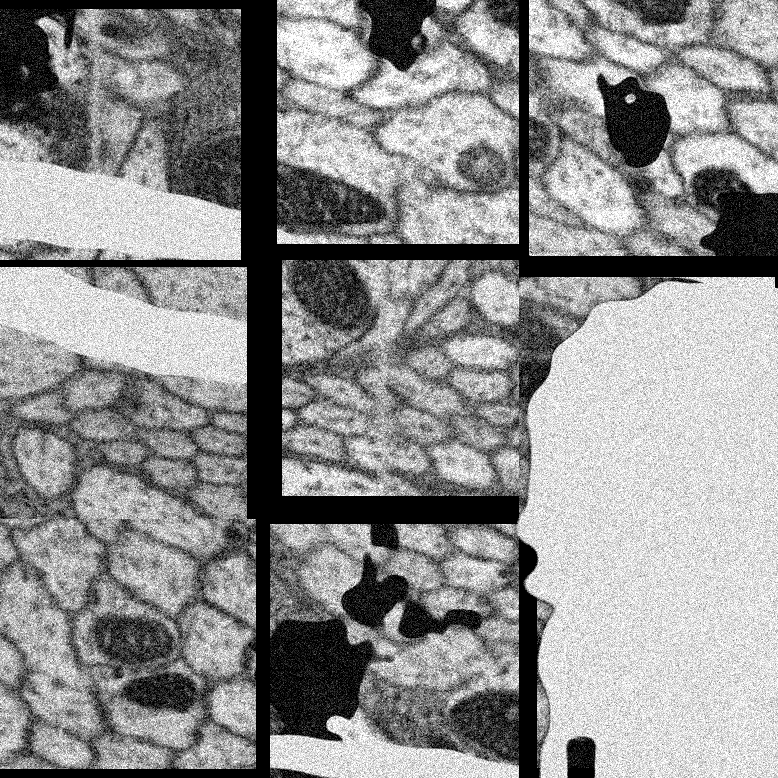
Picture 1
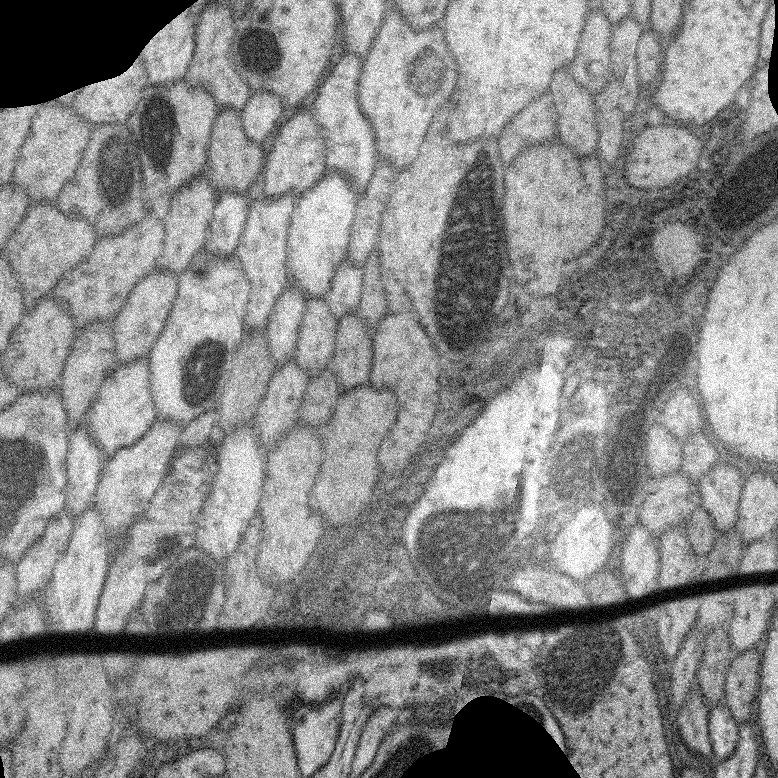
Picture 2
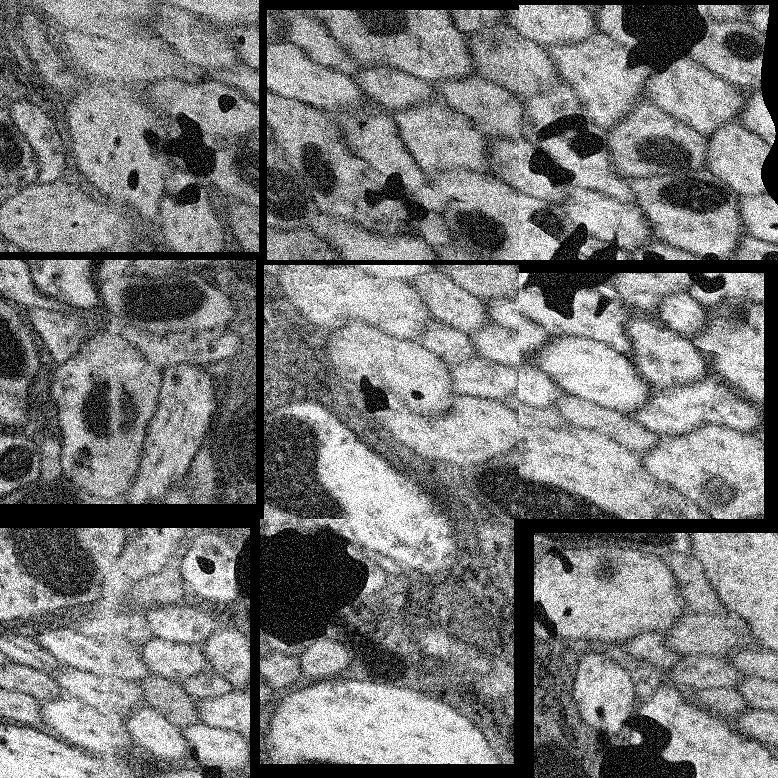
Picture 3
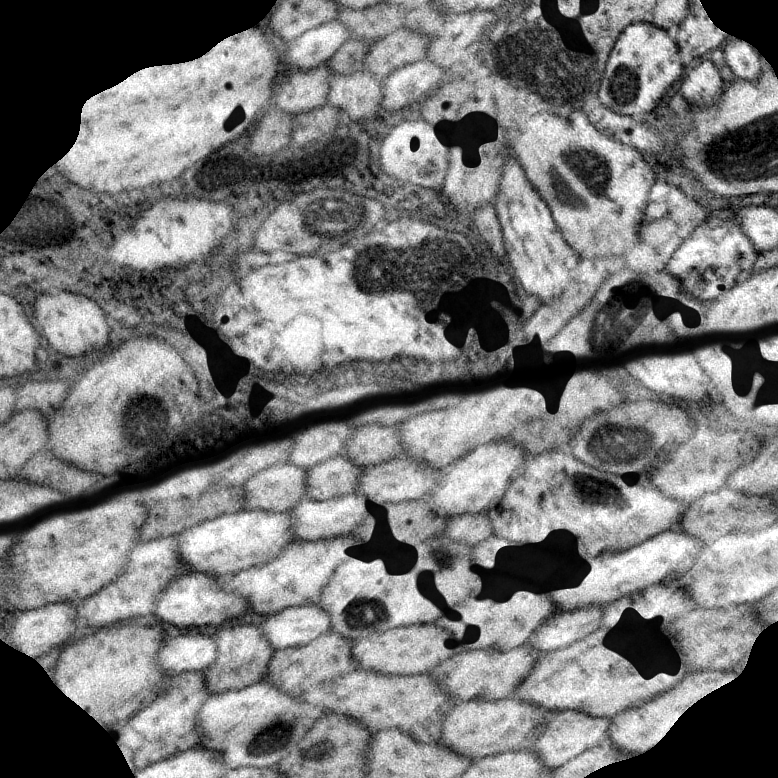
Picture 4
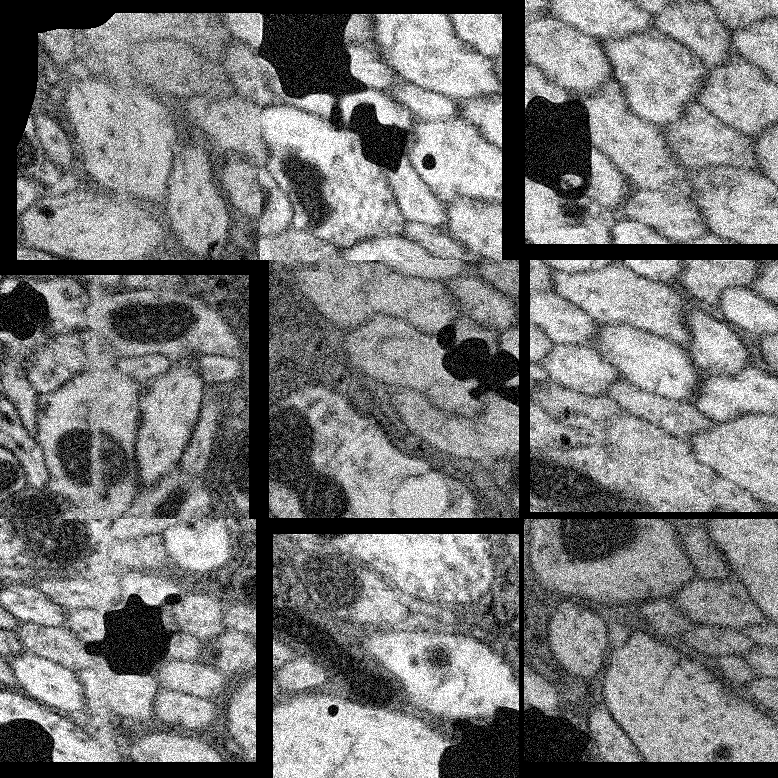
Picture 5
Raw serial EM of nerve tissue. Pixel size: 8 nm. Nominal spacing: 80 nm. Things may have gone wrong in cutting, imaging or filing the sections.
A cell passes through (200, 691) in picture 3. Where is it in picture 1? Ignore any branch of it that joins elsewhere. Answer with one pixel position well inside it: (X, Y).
(505, 414)

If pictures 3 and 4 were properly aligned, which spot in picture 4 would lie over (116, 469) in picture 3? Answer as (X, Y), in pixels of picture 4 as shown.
(542, 146)

